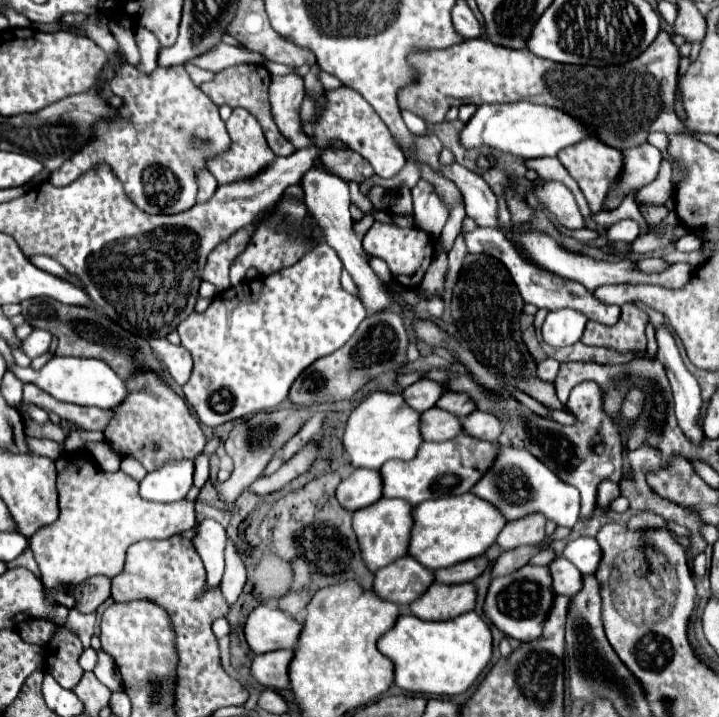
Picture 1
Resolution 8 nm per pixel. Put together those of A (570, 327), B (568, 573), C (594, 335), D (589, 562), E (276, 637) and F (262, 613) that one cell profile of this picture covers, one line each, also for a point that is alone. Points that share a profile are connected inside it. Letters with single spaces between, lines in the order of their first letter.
A
B
C
D
E F

